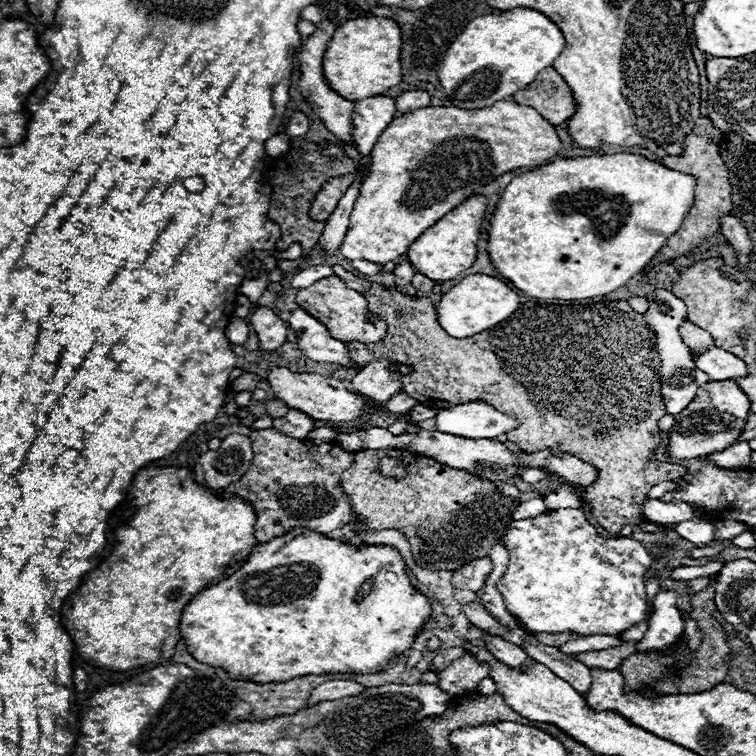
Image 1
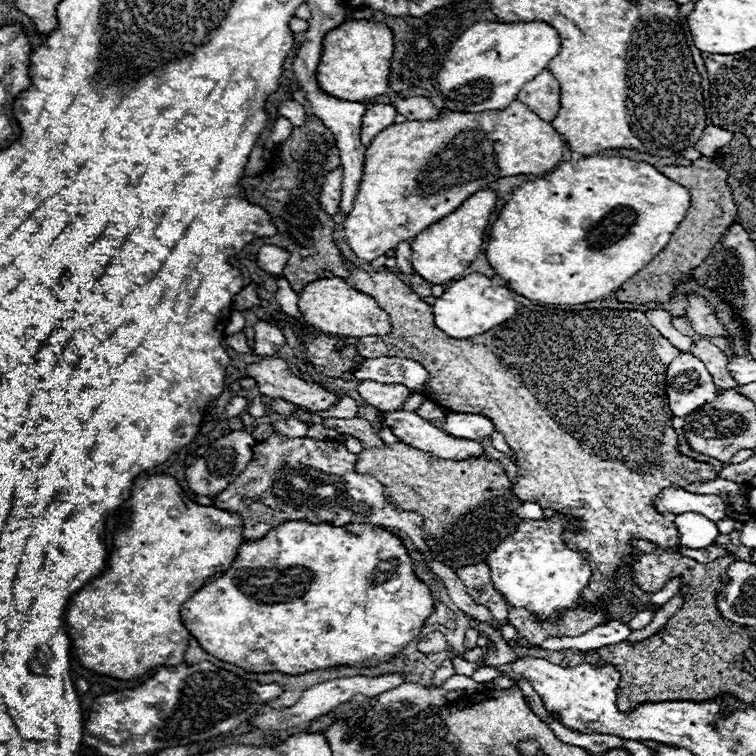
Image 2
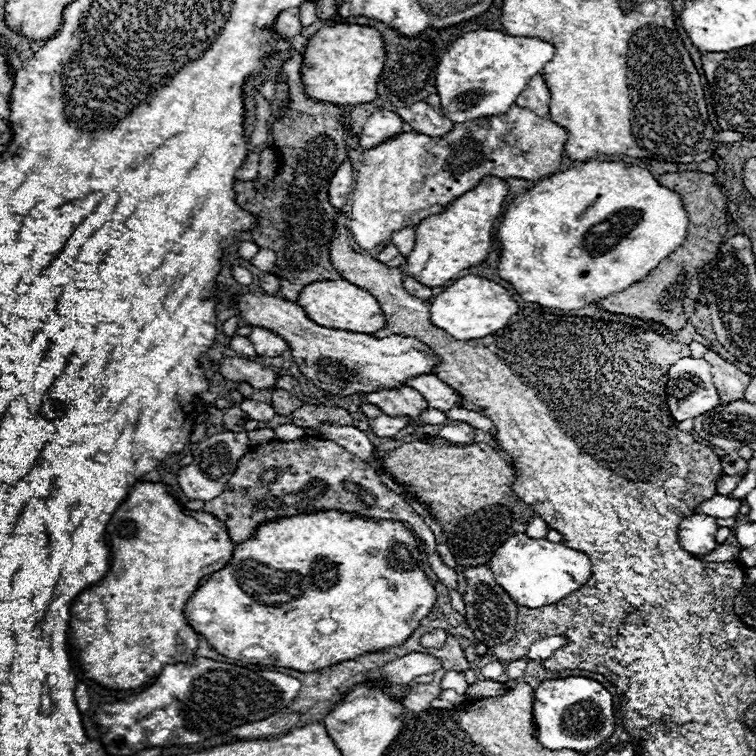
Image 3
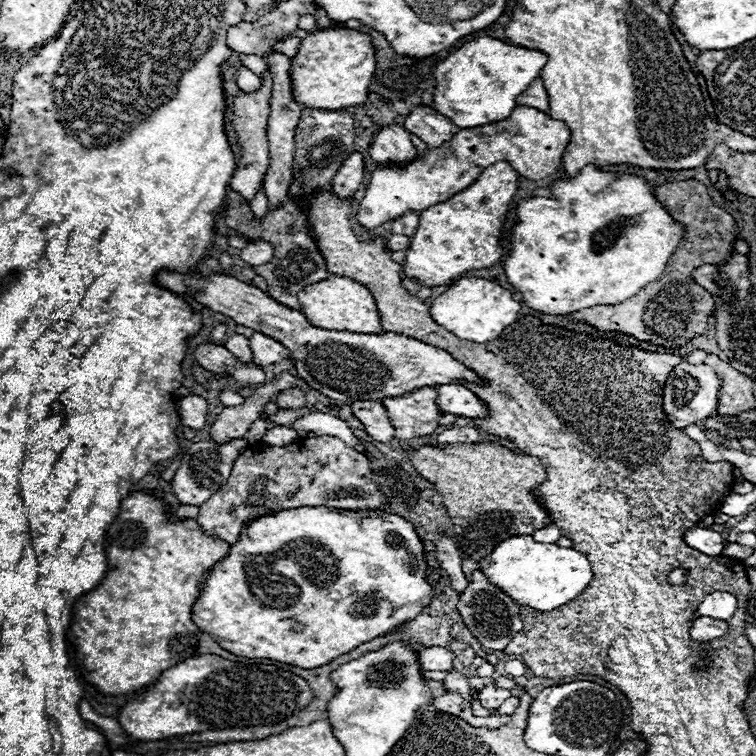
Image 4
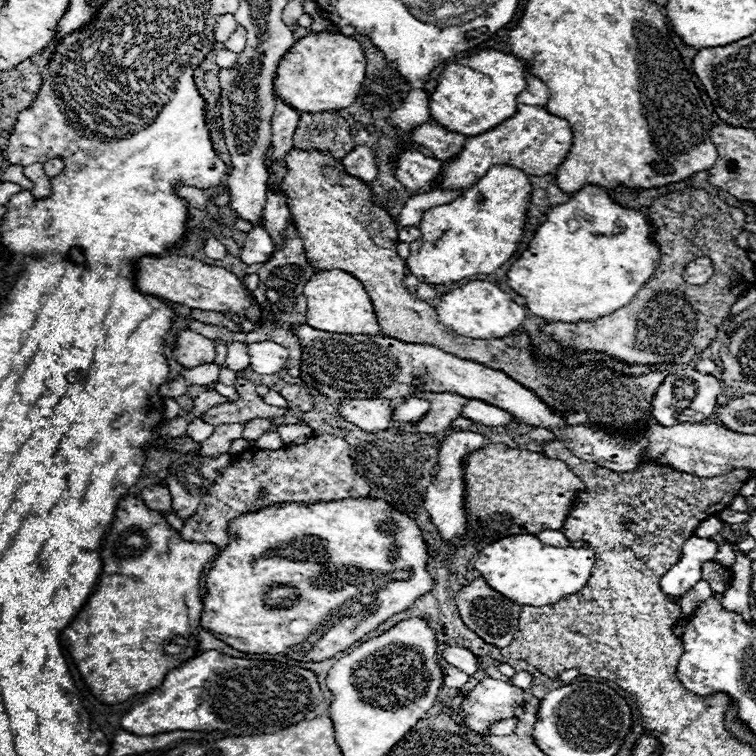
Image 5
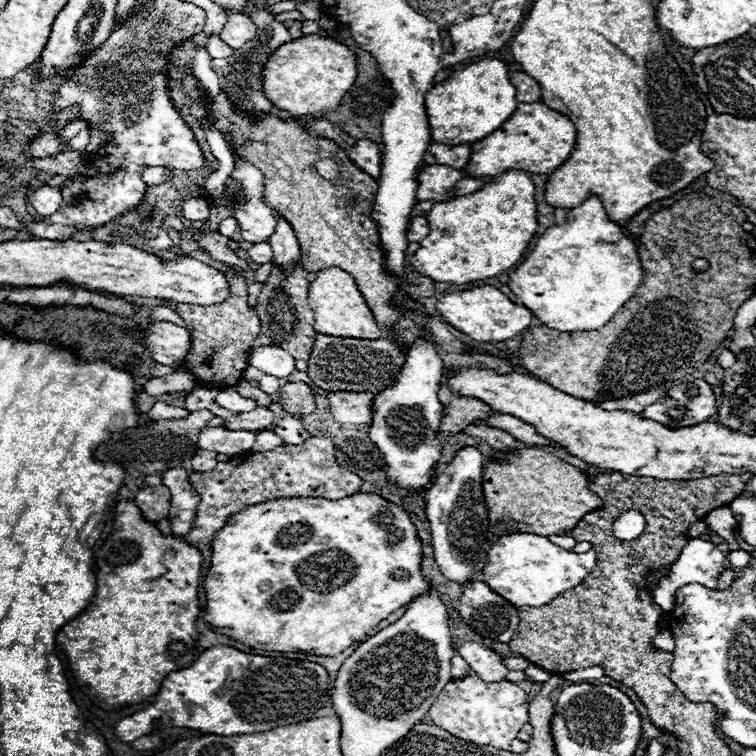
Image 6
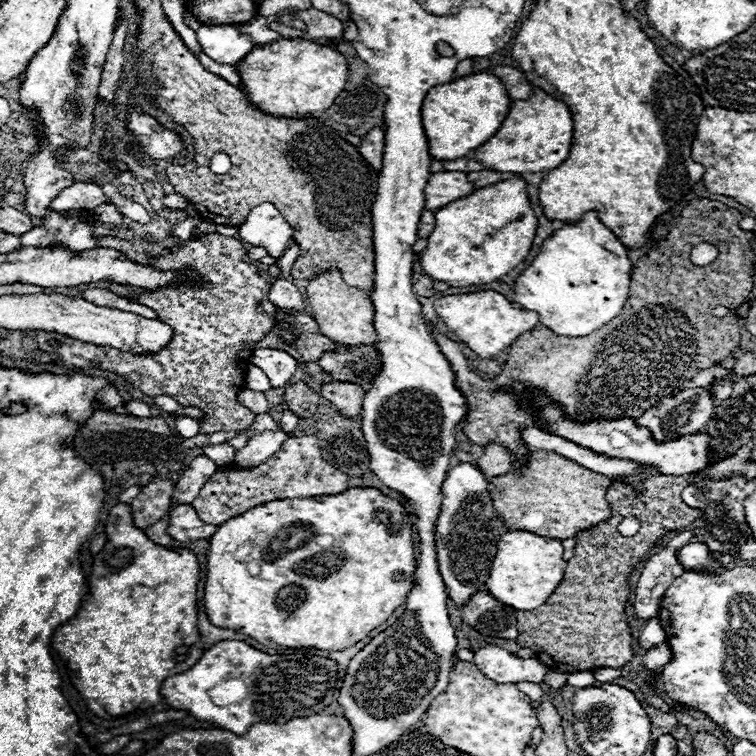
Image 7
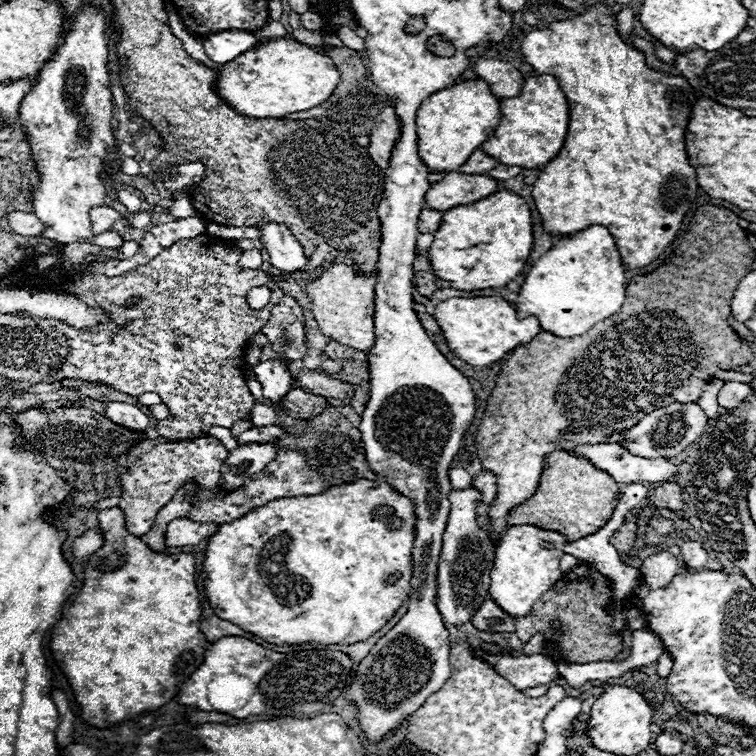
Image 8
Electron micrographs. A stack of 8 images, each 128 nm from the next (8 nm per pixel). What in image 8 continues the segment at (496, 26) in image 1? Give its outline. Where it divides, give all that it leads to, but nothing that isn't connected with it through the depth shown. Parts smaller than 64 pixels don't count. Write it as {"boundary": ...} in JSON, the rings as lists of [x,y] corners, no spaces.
{"boundary":[[[484,80],[460,82],[450,88],[434,92],[426,98],[416,112],[416,136],[418,136],[418,156],[424,160],[430,172],[452,172],[468,160],[468,156],[480,148],[480,144],[490,136],[490,132],[500,122],[500,102],[490,92]]]}

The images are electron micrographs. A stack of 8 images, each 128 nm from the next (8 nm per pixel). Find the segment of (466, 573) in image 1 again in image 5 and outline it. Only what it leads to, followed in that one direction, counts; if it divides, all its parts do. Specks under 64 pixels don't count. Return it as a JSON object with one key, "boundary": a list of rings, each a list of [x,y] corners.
{"boundary":[[[476,578],[468,586],[464,586],[456,594],[456,604],[458,604],[458,612],[460,612],[462,622],[472,632],[476,632],[484,642],[494,644],[498,648],[506,648],[514,640],[514,634],[518,630],[518,616],[520,616],[522,606],[516,604],[516,602],[512,602],[512,600],[508,600],[508,598],[504,598],[500,592],[494,592],[484,582],[484,578]]]}

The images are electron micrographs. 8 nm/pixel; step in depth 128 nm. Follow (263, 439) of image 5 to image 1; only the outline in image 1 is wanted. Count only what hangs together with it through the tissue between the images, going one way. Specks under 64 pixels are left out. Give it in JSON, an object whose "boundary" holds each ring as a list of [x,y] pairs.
{"boundary":[[[288,410],[286,416],[282,418],[274,418],[272,426],[276,430],[280,430],[282,434],[290,436],[290,438],[306,438],[308,432],[314,428],[314,420],[310,420],[308,414],[300,412],[300,410]]]}

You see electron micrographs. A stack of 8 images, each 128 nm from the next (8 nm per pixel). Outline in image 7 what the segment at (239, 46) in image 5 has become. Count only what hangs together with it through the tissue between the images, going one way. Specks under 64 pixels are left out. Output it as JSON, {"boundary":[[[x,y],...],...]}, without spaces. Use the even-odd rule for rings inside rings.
{"boundary":[[[308,8],[300,12],[300,18],[308,26],[308,38],[342,38],[344,36],[344,24],[316,8]],[[256,16],[252,20],[252,24],[244,24],[244,26],[238,26],[242,32],[250,34],[252,40],[256,44],[266,44],[266,42],[272,42],[276,38],[276,34],[272,30],[268,30],[268,24],[270,22],[276,22],[278,16],[270,16],[270,18],[264,18],[264,16]]]}

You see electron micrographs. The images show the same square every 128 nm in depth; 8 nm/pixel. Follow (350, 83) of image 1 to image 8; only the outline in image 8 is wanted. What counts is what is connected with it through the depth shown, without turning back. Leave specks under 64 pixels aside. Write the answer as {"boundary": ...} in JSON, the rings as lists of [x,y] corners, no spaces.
{"boundary":[[[292,38],[258,42],[252,50],[236,56],[218,70],[216,94],[236,112],[252,118],[282,118],[292,112],[314,108],[330,98],[340,72],[326,54],[316,54]]]}

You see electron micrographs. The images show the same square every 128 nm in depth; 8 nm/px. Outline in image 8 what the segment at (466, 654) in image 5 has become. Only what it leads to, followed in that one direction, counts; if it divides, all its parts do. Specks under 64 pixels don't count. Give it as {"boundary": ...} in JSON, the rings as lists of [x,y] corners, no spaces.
{"boundary":[[[532,654],[532,656],[482,656],[488,660],[488,664],[510,684],[514,684],[518,690],[534,688],[540,684],[562,684],[562,676],[556,670],[556,664],[552,658]]]}

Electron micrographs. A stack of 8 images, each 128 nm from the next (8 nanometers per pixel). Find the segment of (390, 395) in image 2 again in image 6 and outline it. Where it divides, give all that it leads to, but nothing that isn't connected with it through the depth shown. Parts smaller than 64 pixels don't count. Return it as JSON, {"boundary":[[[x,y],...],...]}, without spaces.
{"boundary":[[[446,384],[440,388],[440,402],[444,404],[444,420],[440,430],[444,432],[464,432],[468,424],[486,424],[486,418],[496,414],[488,404],[460,396],[458,392],[452,392]]]}

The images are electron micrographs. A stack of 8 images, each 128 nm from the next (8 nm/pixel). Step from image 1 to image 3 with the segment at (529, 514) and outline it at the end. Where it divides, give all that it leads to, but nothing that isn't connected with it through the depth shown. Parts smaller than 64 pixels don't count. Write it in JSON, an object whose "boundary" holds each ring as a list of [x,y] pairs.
{"boundary":[[[536,516],[536,518],[532,518],[532,520],[528,522],[526,534],[532,536],[532,538],[544,538],[544,536],[548,534],[548,524],[546,524],[540,516]]]}

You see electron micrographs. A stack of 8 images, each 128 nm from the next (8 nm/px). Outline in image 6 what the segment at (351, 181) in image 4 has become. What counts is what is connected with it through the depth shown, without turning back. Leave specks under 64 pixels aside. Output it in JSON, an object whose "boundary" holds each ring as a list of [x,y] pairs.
{"boundary":[[[360,140],[348,150],[348,156],[372,178],[380,176],[380,144],[372,140]]]}

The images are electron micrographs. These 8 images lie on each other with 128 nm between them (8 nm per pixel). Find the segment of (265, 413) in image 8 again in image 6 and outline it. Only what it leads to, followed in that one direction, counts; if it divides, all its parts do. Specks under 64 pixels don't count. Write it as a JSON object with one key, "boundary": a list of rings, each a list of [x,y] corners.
{"boundary":[[[234,388],[220,390],[218,396],[216,396],[216,402],[218,402],[222,408],[228,408],[228,410],[232,410],[232,412],[252,412],[252,410],[258,408],[254,400],[240,396]]]}

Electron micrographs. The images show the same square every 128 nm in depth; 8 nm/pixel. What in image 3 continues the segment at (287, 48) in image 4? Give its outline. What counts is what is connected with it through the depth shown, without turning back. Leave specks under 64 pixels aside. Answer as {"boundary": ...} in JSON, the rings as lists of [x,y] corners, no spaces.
{"boundary":[[[292,50],[290,58],[284,62],[284,70],[290,78],[290,110],[302,114],[302,126],[286,126],[286,120],[284,126],[274,122],[270,140],[274,140],[276,150],[280,150],[278,174],[272,182],[268,182],[264,192],[256,192],[254,182],[234,184],[236,204],[258,218],[256,228],[250,230],[254,244],[276,252],[280,296],[290,302],[298,300],[298,294],[306,284],[328,280],[328,276],[340,276],[332,268],[328,252],[336,218],[336,208],[330,204],[328,186],[340,166],[340,128],[344,128],[344,110],[334,104],[314,102],[304,94],[300,84],[300,64],[302,54]]]}

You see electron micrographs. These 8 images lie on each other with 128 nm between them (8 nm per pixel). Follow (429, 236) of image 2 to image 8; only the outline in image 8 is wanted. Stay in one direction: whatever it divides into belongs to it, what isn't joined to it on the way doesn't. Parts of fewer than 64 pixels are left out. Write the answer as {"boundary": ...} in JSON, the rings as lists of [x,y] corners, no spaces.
{"boundary":[[[500,190],[478,204],[444,212],[428,258],[434,274],[456,290],[504,288],[522,270],[532,250],[532,214],[528,204],[510,190]]]}

